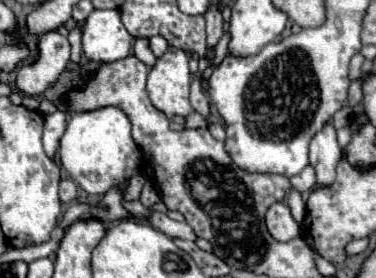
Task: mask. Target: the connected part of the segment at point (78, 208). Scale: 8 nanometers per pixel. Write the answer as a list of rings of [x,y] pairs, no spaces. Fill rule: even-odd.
[[[71,204],[67,208],[67,212],[63,214],[63,220],[59,222],[59,228],[67,228],[69,224],[73,224],[75,220],[79,220],[83,214],[89,212],[89,206],[87,204]]]

